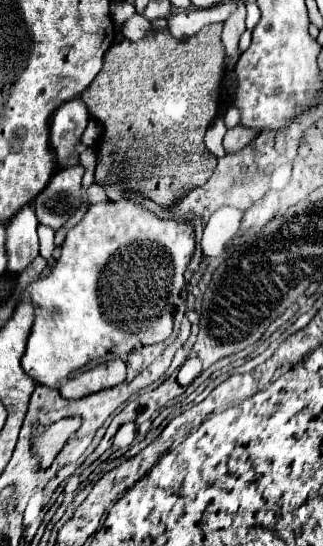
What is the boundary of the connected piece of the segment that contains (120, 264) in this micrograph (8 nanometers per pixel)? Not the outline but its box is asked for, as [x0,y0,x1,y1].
[22,201,194,387]

